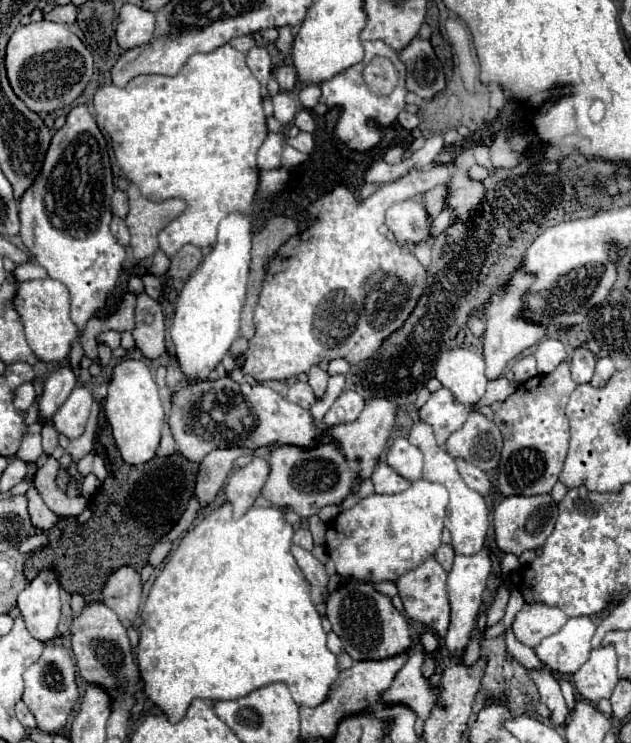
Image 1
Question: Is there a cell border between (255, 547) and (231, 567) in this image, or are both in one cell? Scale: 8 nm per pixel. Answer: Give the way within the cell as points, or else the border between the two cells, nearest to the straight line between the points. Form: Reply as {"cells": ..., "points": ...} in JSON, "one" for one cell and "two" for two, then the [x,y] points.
{"cells":"one","points":[[246,563]]}

